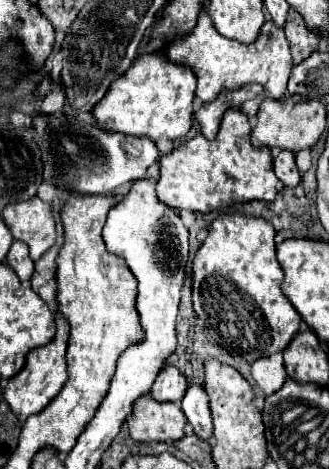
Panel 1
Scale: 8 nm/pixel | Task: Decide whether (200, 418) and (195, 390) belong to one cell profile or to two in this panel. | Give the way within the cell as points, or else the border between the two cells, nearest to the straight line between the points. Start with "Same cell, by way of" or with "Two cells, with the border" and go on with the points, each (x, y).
Same cell, by way of (202, 413)

